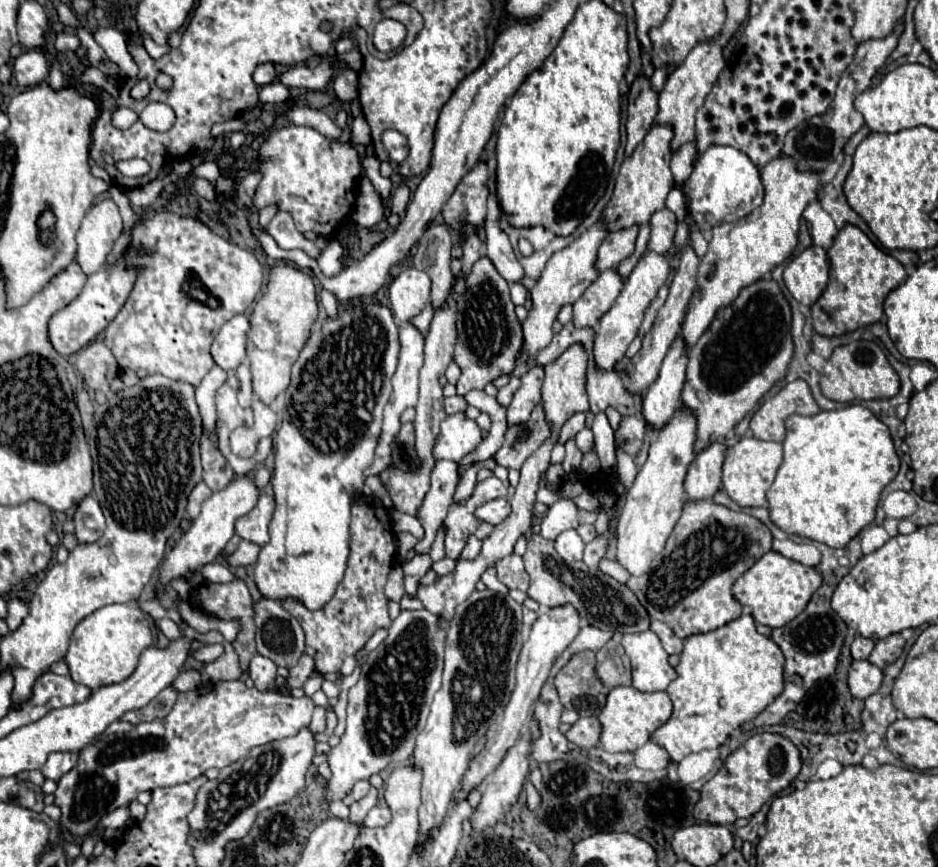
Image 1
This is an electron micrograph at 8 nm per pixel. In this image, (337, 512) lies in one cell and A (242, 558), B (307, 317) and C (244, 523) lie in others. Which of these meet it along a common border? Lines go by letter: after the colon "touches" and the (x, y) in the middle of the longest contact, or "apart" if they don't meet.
A: touches (257, 558)
B: touches (301, 350)
C: touches (270, 520)

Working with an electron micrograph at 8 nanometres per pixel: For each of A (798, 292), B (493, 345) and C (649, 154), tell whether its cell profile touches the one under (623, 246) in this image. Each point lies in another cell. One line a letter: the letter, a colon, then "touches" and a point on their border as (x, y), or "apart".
A: apart
B: apart
C: touches (623, 228)

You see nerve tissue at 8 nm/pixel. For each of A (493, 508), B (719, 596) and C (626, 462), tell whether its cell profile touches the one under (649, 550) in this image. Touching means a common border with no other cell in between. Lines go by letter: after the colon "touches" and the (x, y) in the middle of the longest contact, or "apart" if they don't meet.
A: apart
B: touches (665, 543)
C: touches (633, 481)

